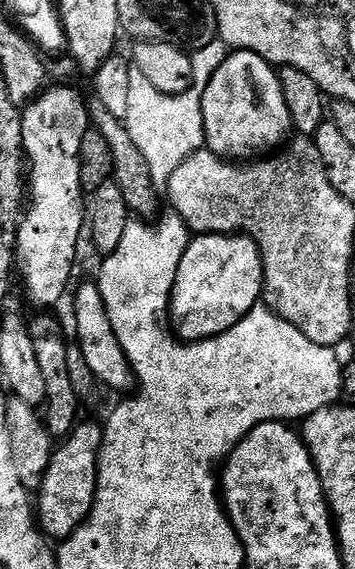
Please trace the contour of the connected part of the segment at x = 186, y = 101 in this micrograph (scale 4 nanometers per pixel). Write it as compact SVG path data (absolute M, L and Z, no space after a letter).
M222 41L206 44L206 48L195 51L192 66L196 76L192 86L181 94L163 94L142 76L135 68L130 72L130 93L126 116L122 119L124 127L130 132L130 140L138 144L138 152L146 156L146 164L150 164L152 184L157 188L167 187L170 176L178 172L178 168L192 154L205 149L204 117L202 116L202 96L212 78L213 72L228 59L230 47Z

